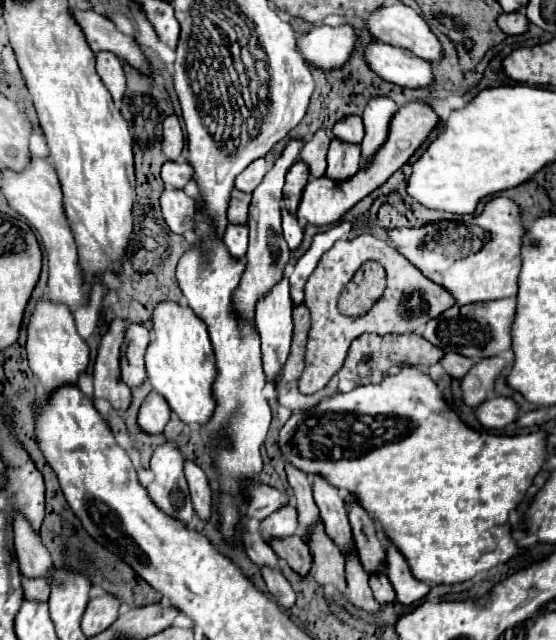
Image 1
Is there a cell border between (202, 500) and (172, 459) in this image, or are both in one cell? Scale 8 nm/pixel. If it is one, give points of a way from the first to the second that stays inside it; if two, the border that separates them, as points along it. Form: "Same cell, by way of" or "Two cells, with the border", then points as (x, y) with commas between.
Two cells, with the border (186, 460), (184, 465), (184, 473), (190, 490), (192, 503), (194, 506), (195, 518)

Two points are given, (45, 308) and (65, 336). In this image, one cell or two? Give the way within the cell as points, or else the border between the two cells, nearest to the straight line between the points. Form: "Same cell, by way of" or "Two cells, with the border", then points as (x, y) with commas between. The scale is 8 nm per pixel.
Same cell, by way of (57, 325)

